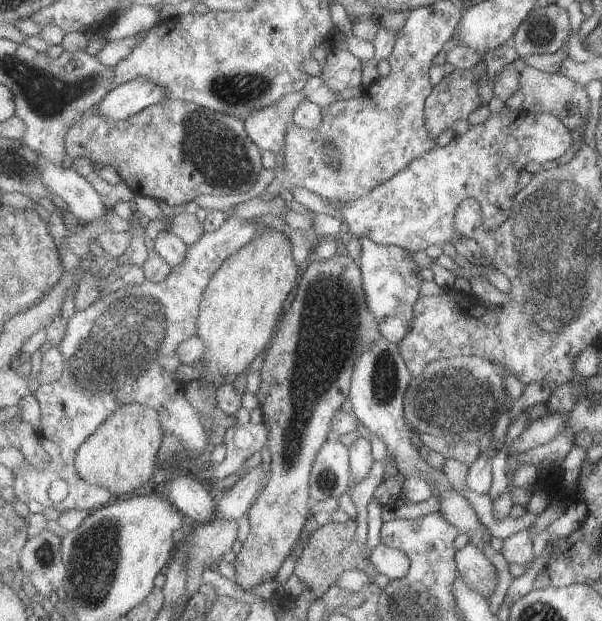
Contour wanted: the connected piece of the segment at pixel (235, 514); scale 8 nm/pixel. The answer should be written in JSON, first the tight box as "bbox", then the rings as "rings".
{"bbox":[217,464,272,520],"rings":[[[261,464],[244,473],[235,486],[222,494],[223,497],[218,501],[217,516],[219,519],[239,520],[247,516],[272,474],[271,464],[266,465],[268,466]]]}

